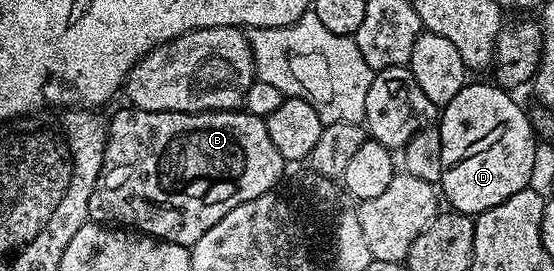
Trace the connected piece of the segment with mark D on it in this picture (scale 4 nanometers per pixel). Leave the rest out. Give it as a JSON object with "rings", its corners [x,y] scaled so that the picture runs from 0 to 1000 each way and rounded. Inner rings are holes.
{"rings":[[[845,303],[792,417],[798,635],[791,694],[800,734],[809,734],[814,779],[875,782],[962,675],[971,502],[957,428],[953,443],[917,354],[922,351],[894,306]]]}

